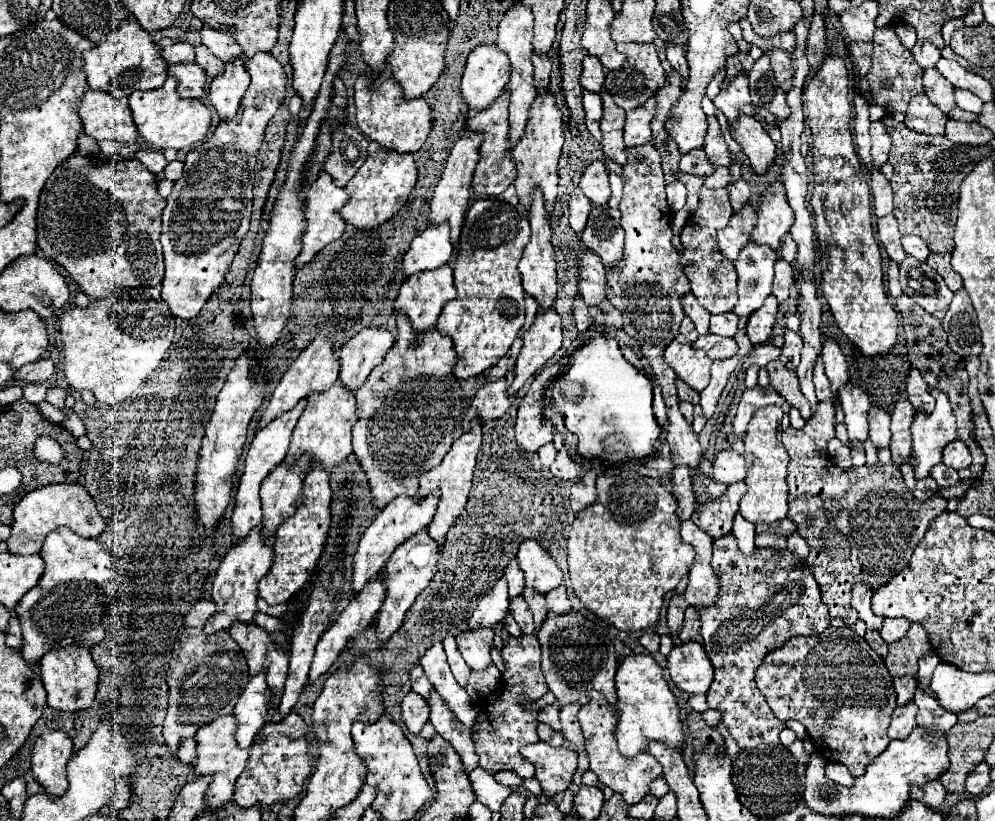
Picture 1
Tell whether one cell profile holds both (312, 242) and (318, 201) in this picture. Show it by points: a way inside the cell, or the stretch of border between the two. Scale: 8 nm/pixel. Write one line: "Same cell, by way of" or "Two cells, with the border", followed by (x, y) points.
Same cell, by way of (318, 227)

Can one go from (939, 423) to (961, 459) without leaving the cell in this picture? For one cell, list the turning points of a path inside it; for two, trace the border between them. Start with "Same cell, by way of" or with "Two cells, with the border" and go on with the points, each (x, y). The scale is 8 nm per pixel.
Two cells, with the border (942, 463), (944, 448), (949, 443), (952, 443), (954, 440), (959, 439)

